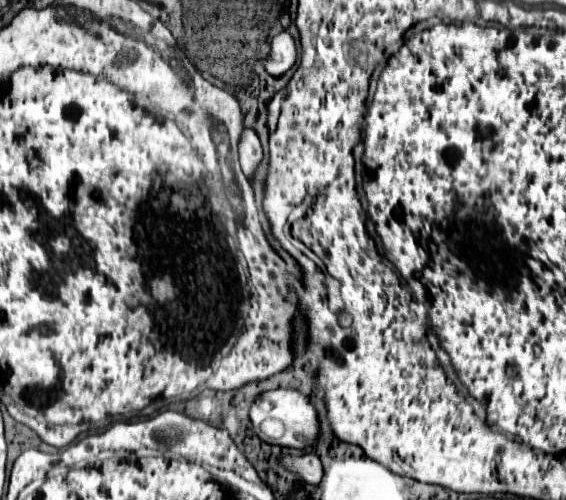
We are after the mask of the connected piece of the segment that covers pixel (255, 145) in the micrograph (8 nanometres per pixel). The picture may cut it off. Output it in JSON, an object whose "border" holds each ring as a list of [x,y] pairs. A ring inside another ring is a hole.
{"border":[[[244,128],[242,140],[240,140],[240,164],[242,164],[242,172],[246,174],[248,180],[254,178],[260,162],[262,162],[262,146],[260,140],[256,136],[254,130]]]}

